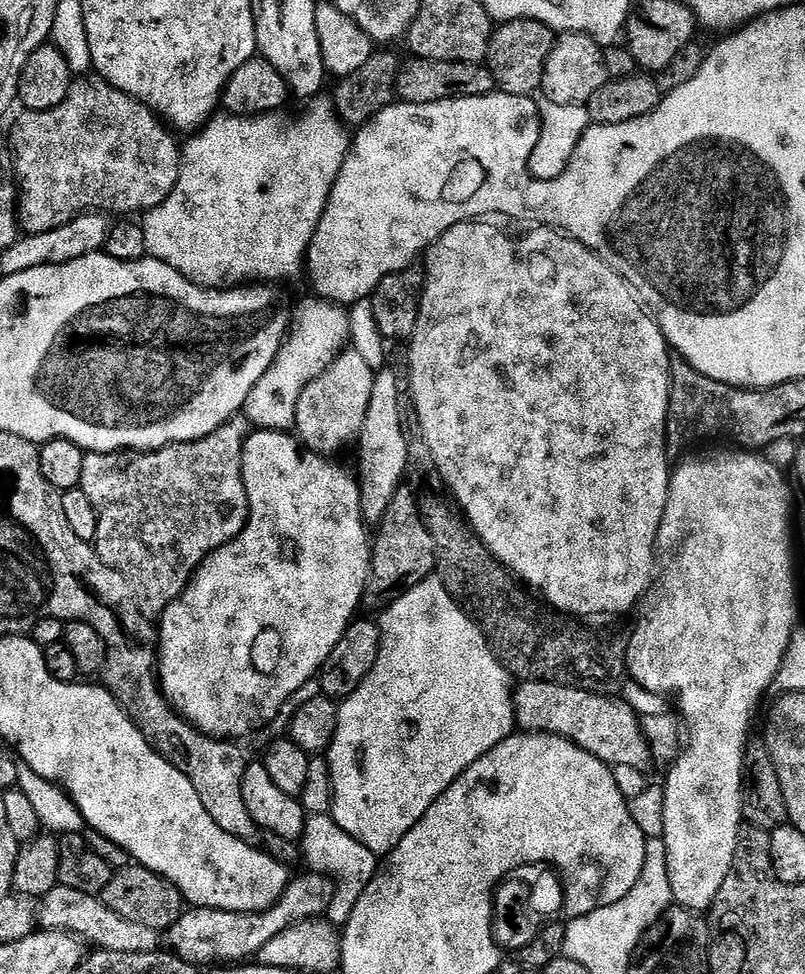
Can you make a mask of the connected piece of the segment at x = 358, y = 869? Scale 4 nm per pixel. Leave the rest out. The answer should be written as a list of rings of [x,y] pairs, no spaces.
[[[330,814],[308,816],[300,839],[300,849],[303,859],[315,872],[323,872],[335,880],[335,894],[325,915],[330,924],[342,928],[349,921],[350,915],[358,904],[358,899],[366,890],[366,886],[379,871],[380,860],[369,847],[363,846],[356,838],[337,826]]]

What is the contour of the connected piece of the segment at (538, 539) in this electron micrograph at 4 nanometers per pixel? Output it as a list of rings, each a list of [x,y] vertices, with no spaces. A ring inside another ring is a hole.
[[[479,219],[469,220],[463,224],[454,225],[450,230],[446,230],[440,235],[440,239],[436,241],[435,245],[428,249],[426,259],[422,264],[424,284],[423,291],[420,294],[420,313],[418,314],[418,322],[412,331],[410,343],[407,345],[409,348],[408,380],[406,376],[406,384],[407,387],[408,384],[412,387],[410,404],[411,407],[416,409],[420,419],[420,429],[426,438],[426,446],[430,446],[430,454],[440,468],[440,477],[444,479],[445,489],[449,493],[452,491],[453,498],[457,500],[455,503],[458,505],[459,511],[467,520],[469,528],[475,530],[476,536],[483,542],[488,553],[499,564],[504,565],[517,581],[527,585],[533,593],[541,592],[549,600],[547,603],[561,614],[567,614],[572,618],[581,618],[580,616],[620,616],[623,612],[630,611],[629,613],[631,613],[639,605],[644,595],[651,588],[653,577],[656,574],[656,539],[662,522],[662,514],[666,510],[668,478],[670,475],[670,463],[668,464],[670,441],[667,437],[668,407],[670,406],[670,390],[672,389],[670,345],[664,339],[664,331],[660,329],[659,324],[646,311],[645,305],[640,303],[632,287],[599,254],[559,230],[553,230],[548,226],[536,226],[533,229],[533,232],[528,232],[525,236],[520,236],[515,240],[514,237],[507,236],[502,229],[495,228],[492,222],[481,222]]]

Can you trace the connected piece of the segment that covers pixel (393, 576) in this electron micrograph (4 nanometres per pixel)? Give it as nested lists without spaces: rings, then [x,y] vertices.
[[[401,486],[397,489],[374,532],[372,575],[368,577],[367,591],[384,600],[390,599],[388,601],[409,591],[418,582],[429,579],[438,568],[436,543],[424,521],[425,513],[420,506],[420,496],[417,489],[413,488]]]

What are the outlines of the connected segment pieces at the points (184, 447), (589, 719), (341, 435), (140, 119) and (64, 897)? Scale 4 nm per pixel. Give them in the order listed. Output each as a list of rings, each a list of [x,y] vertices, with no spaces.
[[[236,418],[229,420],[227,424],[223,424],[218,430],[214,430],[201,440],[191,440],[185,444],[167,444],[165,448],[157,448],[151,452],[121,450],[119,452],[89,452],[85,455],[79,487],[86,494],[86,498],[90,498],[90,502],[96,507],[98,530],[94,547],[104,564],[110,565],[114,570],[118,570],[118,574],[127,578],[133,592],[136,593],[136,600],[140,604],[142,614],[150,621],[155,621],[163,616],[165,610],[186,590],[186,586],[192,581],[192,575],[196,573],[200,563],[211,552],[231,542],[243,530],[244,524],[248,520],[248,499],[242,478],[242,454],[244,453],[246,431],[244,432],[245,425],[243,423],[240,425],[238,421],[239,419]]]
[[[526,680],[519,687],[515,689],[512,705],[517,725],[524,732],[545,732],[548,736],[566,738],[612,768],[634,766],[647,769],[653,763],[648,741],[644,739],[641,717],[627,700],[599,696],[581,688],[551,684],[545,680]]]
[[[341,351],[331,359],[323,369],[307,385],[297,398],[296,422],[294,432],[302,441],[303,447],[309,450],[319,450],[321,453],[331,453],[331,448],[338,448],[347,440],[355,441],[362,430],[362,418],[366,416],[366,406],[370,404],[370,390],[373,389],[376,372],[368,365],[368,360],[360,352]]]
[[[99,75],[73,79],[64,101],[50,110],[21,113],[12,128],[10,147],[18,181],[18,220],[25,233],[52,230],[93,210],[143,214],[166,202],[178,182],[182,148],[167,132],[165,121],[134,97],[101,80]]]
[[[51,888],[38,900],[38,924],[41,929],[50,932],[71,932],[81,941],[96,944],[97,949],[118,954],[138,954],[139,952],[155,952],[161,947],[161,933],[150,926],[142,926],[138,922],[130,922],[130,918],[122,918],[106,906],[100,896],[82,894],[82,890],[69,888]]]

